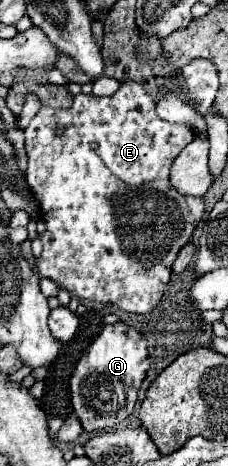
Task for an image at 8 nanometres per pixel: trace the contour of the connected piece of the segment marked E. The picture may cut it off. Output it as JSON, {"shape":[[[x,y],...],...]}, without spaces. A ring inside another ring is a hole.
{"shape":[[[126,81],[126,83],[122,83],[122,87],[112,97],[96,97],[96,95],[84,95],[84,93],[76,95],[70,111],[54,111],[52,107],[42,107],[34,115],[30,125],[24,129],[26,153],[28,153],[26,181],[28,181],[30,189],[32,189],[32,193],[36,195],[36,199],[40,201],[42,219],[44,219],[46,229],[48,229],[48,231],[44,231],[40,235],[44,251],[36,259],[36,267],[38,267],[40,277],[48,277],[48,279],[56,281],[62,289],[66,289],[70,295],[78,297],[80,301],[90,299],[90,301],[118,305],[122,311],[130,311],[130,313],[150,313],[158,305],[158,301],[162,299],[162,293],[164,293],[164,289],[166,289],[166,285],[170,281],[172,265],[174,265],[174,259],[176,259],[178,251],[190,241],[196,225],[200,223],[200,219],[204,215],[206,205],[204,205],[202,197],[182,195],[176,189],[172,189],[172,185],[170,185],[170,165],[174,163],[178,153],[194,139],[194,129],[190,125],[174,125],[174,123],[162,121],[156,115],[156,103],[158,103],[158,99],[150,97],[138,83]],[[58,123],[64,127],[62,135],[54,135]],[[126,193],[128,193],[128,201],[114,201],[116,197],[122,197]]]}

